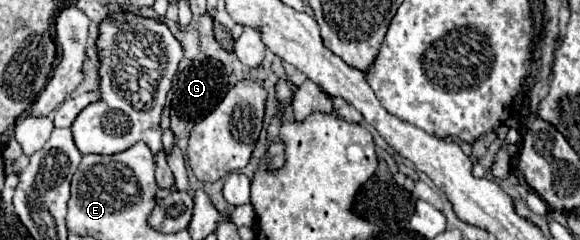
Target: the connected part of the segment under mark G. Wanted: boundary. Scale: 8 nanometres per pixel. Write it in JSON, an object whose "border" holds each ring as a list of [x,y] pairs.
{"border":[[[184,58],[180,62],[180,68],[172,82],[172,100],[170,100],[170,118],[172,126],[170,130],[176,134],[176,138],[186,138],[192,130],[192,126],[206,118],[226,96],[228,92],[228,76],[224,66],[218,60],[188,60]]]}

